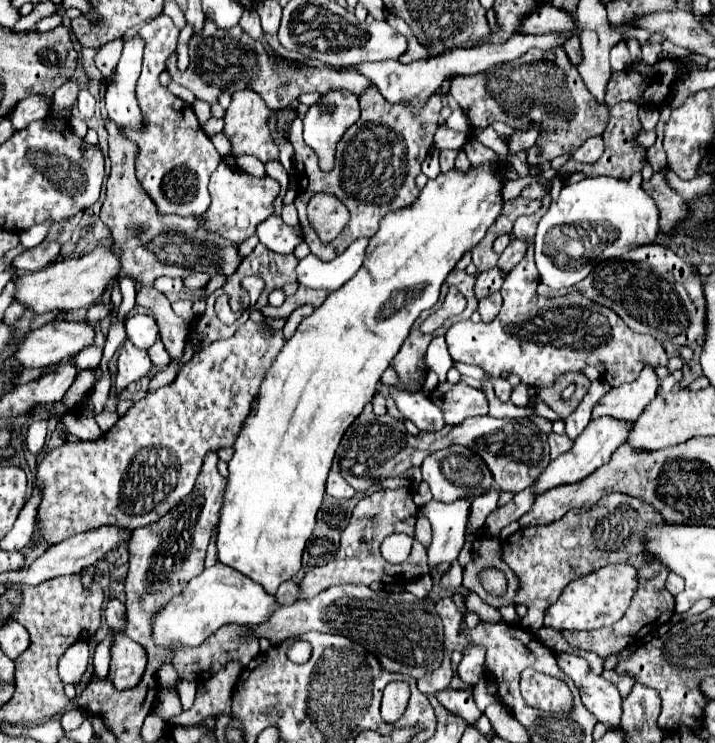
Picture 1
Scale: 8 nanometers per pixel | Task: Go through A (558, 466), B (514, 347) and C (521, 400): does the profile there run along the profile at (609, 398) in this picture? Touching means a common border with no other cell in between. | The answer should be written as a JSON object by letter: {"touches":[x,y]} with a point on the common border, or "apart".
{"A":{"touches":[613,417]},"B":{"touches":[636,377]},"C":"apart"}

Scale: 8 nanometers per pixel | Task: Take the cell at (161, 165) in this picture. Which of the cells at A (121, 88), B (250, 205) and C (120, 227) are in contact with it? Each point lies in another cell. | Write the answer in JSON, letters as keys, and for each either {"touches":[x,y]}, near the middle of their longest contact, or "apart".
{"A":{"touches":[135,92]},"B":{"touches":[208,190]},"C":{"touches":[143,188]}}

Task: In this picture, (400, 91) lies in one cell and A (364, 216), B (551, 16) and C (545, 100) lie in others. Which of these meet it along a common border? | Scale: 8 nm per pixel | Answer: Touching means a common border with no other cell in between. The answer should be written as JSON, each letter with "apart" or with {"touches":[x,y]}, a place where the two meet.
{"A":{"touches":[402,101]},"B":{"touches":[547,34]},"C":{"touches":[506,62]}}

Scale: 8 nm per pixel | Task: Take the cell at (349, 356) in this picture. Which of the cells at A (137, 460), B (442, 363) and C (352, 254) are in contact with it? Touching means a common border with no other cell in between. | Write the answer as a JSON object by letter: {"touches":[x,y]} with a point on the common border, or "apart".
{"A":{"touches":[258,392]},"B":"apart","C":{"touches":[356,271]}}

